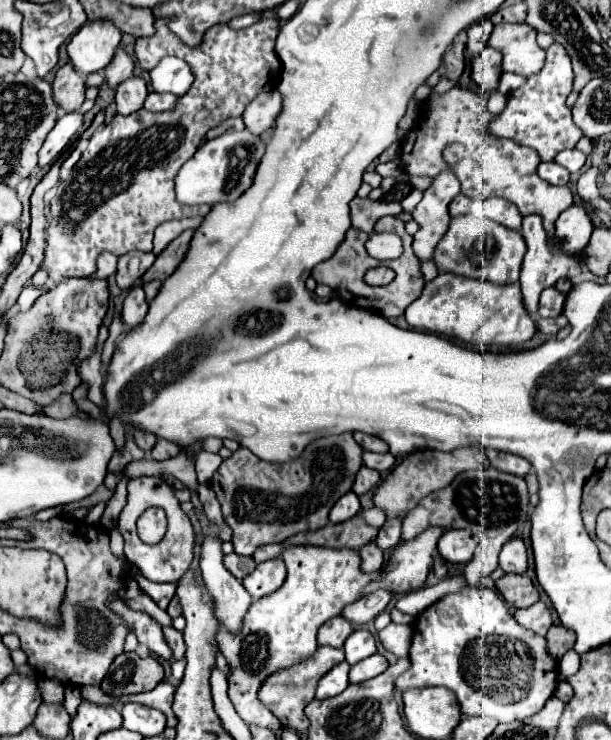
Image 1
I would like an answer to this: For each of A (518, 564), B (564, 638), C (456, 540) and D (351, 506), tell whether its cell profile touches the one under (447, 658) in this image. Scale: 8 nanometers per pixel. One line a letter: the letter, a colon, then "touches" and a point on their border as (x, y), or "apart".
A: apart
B: touches (549, 650)
C: apart
D: apart

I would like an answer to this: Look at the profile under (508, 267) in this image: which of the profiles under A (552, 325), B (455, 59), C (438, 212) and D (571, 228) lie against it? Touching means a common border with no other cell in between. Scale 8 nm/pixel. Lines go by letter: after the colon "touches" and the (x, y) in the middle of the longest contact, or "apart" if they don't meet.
A: apart
B: apart
C: touches (441, 239)
D: apart

